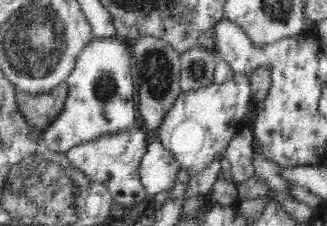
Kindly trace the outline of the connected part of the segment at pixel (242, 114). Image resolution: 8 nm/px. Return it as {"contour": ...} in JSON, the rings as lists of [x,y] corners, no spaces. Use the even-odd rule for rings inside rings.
{"contour":[[[237,72],[222,85],[209,83],[177,96],[157,127],[159,144],[169,151],[173,163],[177,164],[177,173],[197,175],[213,161],[215,155],[225,152],[233,134],[245,126],[249,93],[246,74]]]}

